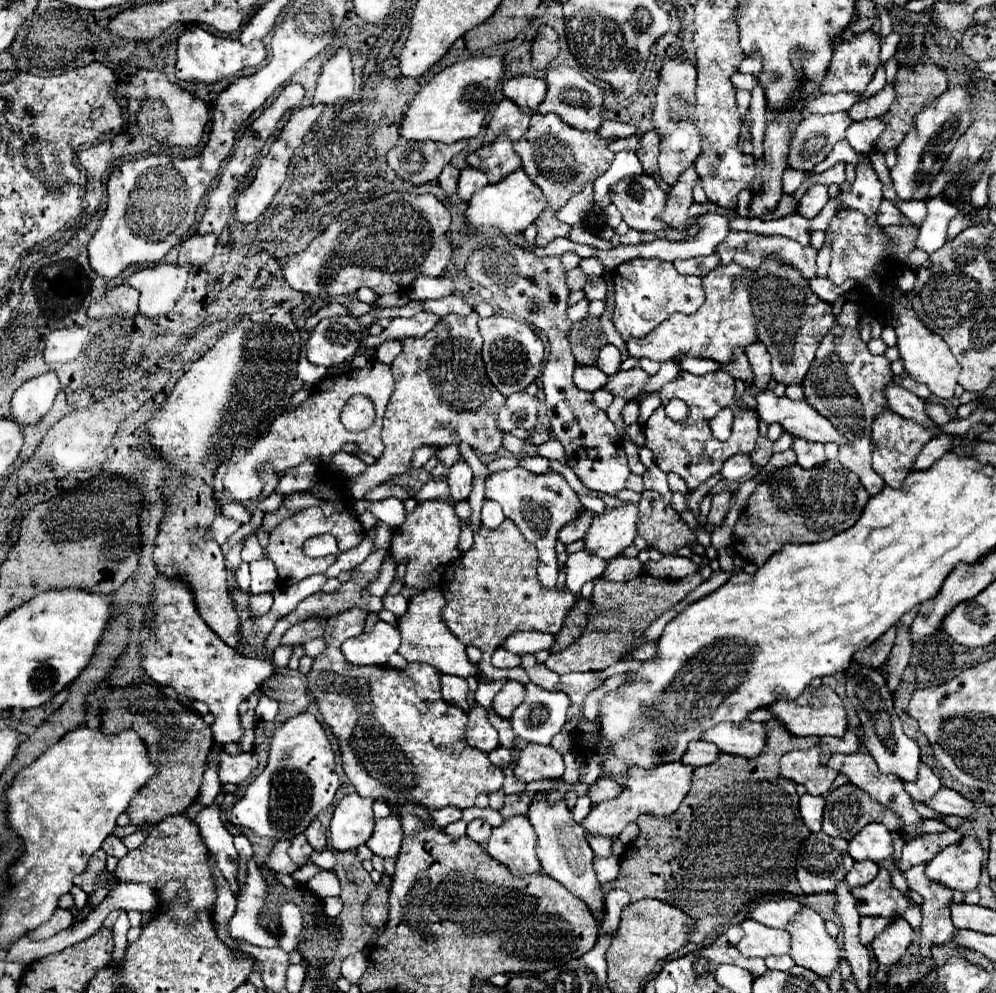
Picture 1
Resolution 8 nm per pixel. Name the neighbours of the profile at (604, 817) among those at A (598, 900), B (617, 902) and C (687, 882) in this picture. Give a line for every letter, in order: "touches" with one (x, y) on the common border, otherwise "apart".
A: touches (583, 830)
B: apart
C: touches (676, 808)

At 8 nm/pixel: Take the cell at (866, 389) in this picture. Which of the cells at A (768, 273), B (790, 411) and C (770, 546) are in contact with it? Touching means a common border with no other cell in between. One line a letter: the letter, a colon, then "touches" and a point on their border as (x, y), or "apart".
A: touches (814, 356)
B: touches (832, 423)
C: touches (855, 474)

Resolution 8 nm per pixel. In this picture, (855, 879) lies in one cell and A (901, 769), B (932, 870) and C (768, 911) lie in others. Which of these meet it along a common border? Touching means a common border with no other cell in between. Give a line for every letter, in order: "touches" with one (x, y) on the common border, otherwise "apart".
A: apart
B: apart
C: apart

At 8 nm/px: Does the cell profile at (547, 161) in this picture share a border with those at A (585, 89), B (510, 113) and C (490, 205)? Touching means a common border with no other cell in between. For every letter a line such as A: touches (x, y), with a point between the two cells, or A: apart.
A: touches (566, 123)
B: touches (526, 130)
C: touches (539, 193)

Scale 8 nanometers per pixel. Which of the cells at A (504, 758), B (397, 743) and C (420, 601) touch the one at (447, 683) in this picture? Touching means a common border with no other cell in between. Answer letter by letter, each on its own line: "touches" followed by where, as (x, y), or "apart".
A: apart
B: touches (445, 699)
C: touches (454, 675)

